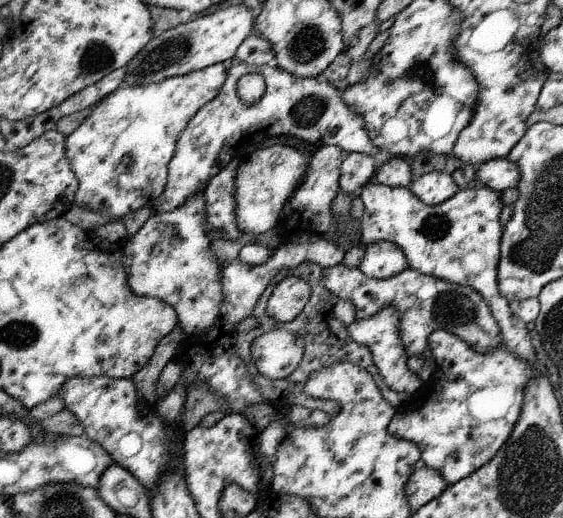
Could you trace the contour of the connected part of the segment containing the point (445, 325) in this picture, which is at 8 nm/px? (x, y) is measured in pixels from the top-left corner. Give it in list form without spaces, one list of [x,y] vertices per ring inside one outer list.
[[[341,262],[334,267],[322,269],[321,284],[338,299],[351,300],[359,319],[369,319],[382,311],[382,308],[395,307],[400,314],[402,340],[409,357],[431,359],[429,338],[438,330],[457,335],[479,353],[489,353],[502,334],[490,303],[477,290],[424,275],[417,269],[407,268],[397,276],[376,279],[368,277],[359,267],[349,268]]]

